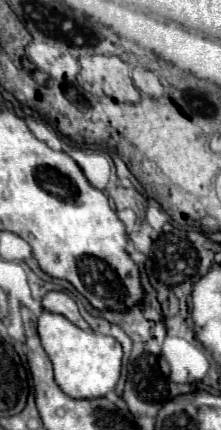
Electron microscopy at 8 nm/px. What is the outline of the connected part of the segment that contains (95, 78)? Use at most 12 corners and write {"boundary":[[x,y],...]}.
{"boundary":[[118,56],[80,58],[82,76],[116,102],[138,102]]}

